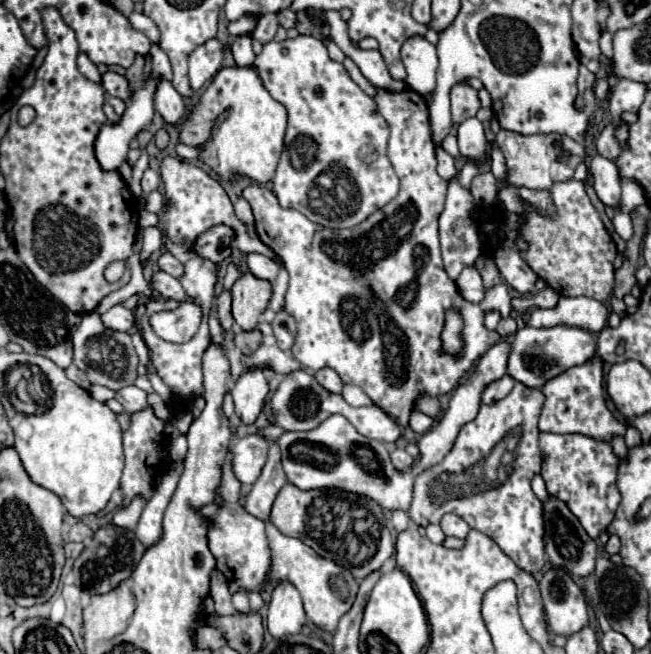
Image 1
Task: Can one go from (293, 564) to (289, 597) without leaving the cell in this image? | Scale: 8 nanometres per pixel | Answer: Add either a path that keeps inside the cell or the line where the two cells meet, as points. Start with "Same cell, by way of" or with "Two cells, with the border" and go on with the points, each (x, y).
Two cells, with the border (268, 593), (273, 591), (273, 587), (279, 581), (290, 581), (301, 594), (309, 624)

